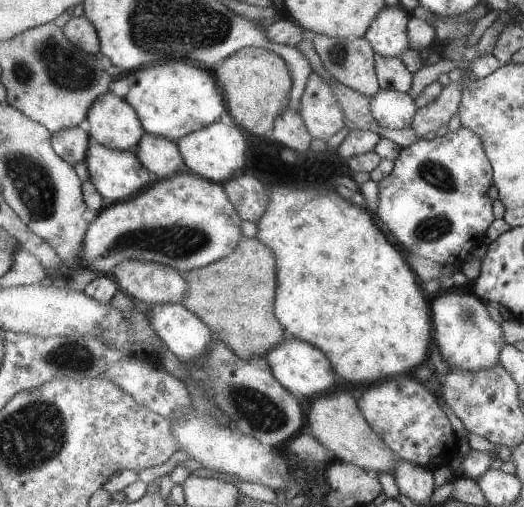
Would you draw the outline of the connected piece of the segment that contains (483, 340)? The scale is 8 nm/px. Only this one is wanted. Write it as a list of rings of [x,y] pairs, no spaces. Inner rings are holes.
[[[457,289],[440,291],[433,298],[434,335],[443,360],[455,369],[465,371],[487,371],[499,362],[499,353],[503,349],[503,329],[500,322],[493,319],[487,311],[487,303],[474,292],[464,292]]]

